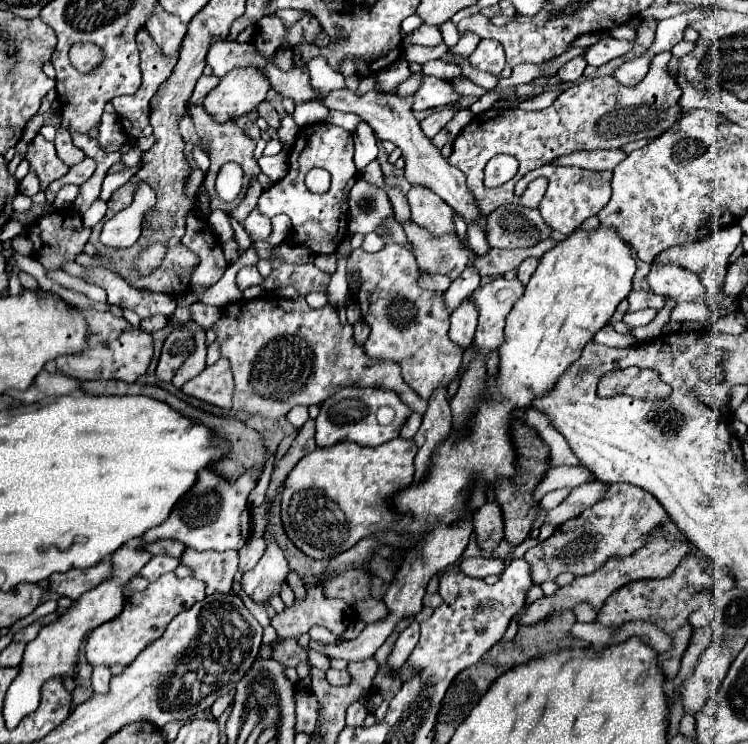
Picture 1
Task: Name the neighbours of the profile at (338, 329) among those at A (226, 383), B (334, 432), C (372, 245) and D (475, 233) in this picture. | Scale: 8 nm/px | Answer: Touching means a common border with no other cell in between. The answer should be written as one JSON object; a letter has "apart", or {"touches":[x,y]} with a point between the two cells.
{"A":{"touches":[232,378]},"B":{"touches":[371,386]},"C":"apart","D":"apart"}

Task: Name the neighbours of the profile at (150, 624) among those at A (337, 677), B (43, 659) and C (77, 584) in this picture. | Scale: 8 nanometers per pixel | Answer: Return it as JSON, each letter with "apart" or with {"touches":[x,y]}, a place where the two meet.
{"A":"apart","B":{"touches":[101,624]},"C":"apart"}

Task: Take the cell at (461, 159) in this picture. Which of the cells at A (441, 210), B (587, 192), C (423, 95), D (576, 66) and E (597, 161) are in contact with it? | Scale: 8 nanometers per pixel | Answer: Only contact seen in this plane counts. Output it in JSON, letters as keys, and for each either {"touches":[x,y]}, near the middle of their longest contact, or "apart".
{"A":"apart","B":{"touches":[525,174]},"C":"apart","D":{"touches":[574,82]},"E":{"touches":[586,150]}}

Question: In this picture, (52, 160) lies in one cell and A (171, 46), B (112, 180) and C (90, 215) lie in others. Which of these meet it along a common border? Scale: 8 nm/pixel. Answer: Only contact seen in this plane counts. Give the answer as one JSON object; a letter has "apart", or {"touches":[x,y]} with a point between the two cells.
{"A":"apart","B":"apart","C":"apart"}

